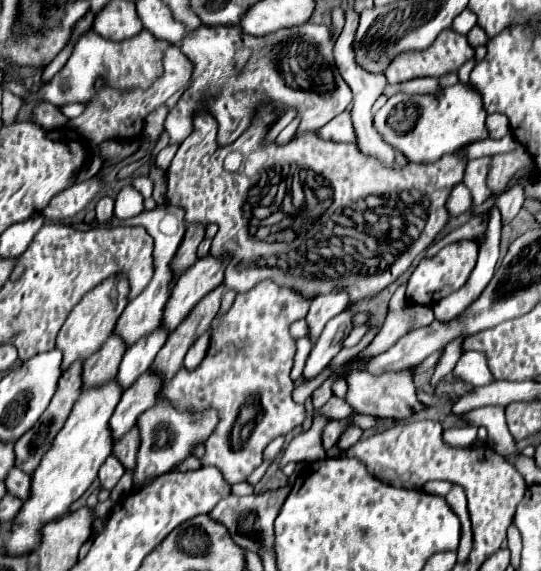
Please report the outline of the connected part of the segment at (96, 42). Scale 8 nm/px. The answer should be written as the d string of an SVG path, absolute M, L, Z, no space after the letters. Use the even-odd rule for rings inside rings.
M89 30L75 46L69 62L63 66L55 78L41 86L39 96L53 106L65 106L73 102L89 102L95 94L95 80L105 78L105 82L113 88L149 88L163 72L163 54L167 50L167 42L155 40L153 34L143 30L135 38L129 38L125 42L111 42L95 34L95 30Z

